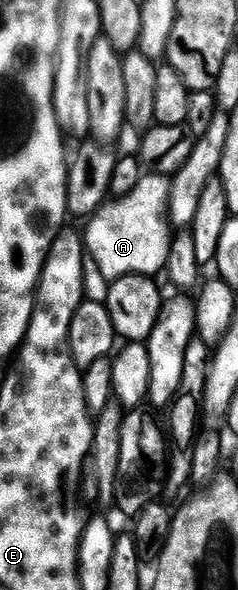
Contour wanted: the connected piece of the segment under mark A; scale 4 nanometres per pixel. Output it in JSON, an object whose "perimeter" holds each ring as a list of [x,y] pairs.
{"perimeter":[[[149,172],[134,187],[129,201],[120,201],[119,206],[102,205],[92,215],[87,232],[83,234],[84,243],[104,281],[131,275],[155,276],[166,269],[171,243],[166,218],[169,192],[170,181],[160,173]]]}

